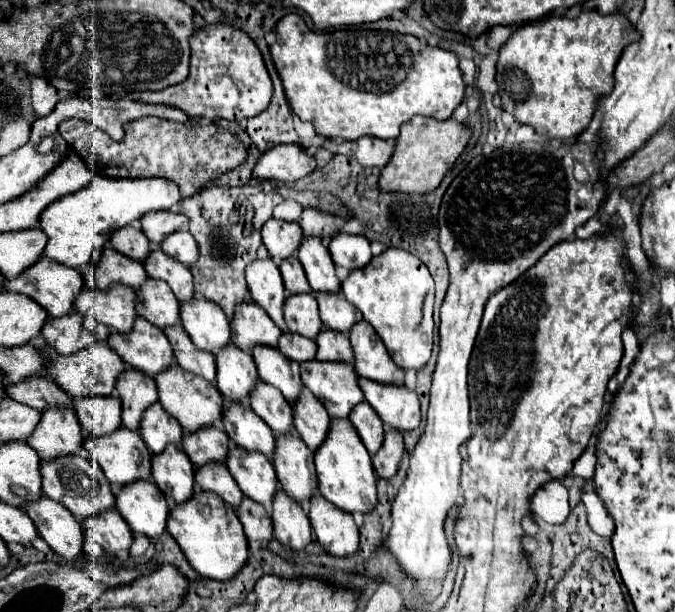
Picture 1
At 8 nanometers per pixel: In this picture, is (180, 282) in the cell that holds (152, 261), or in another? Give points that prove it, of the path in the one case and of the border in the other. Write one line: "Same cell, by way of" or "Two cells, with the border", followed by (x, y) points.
Same cell, by way of (161, 259), (176, 272)

